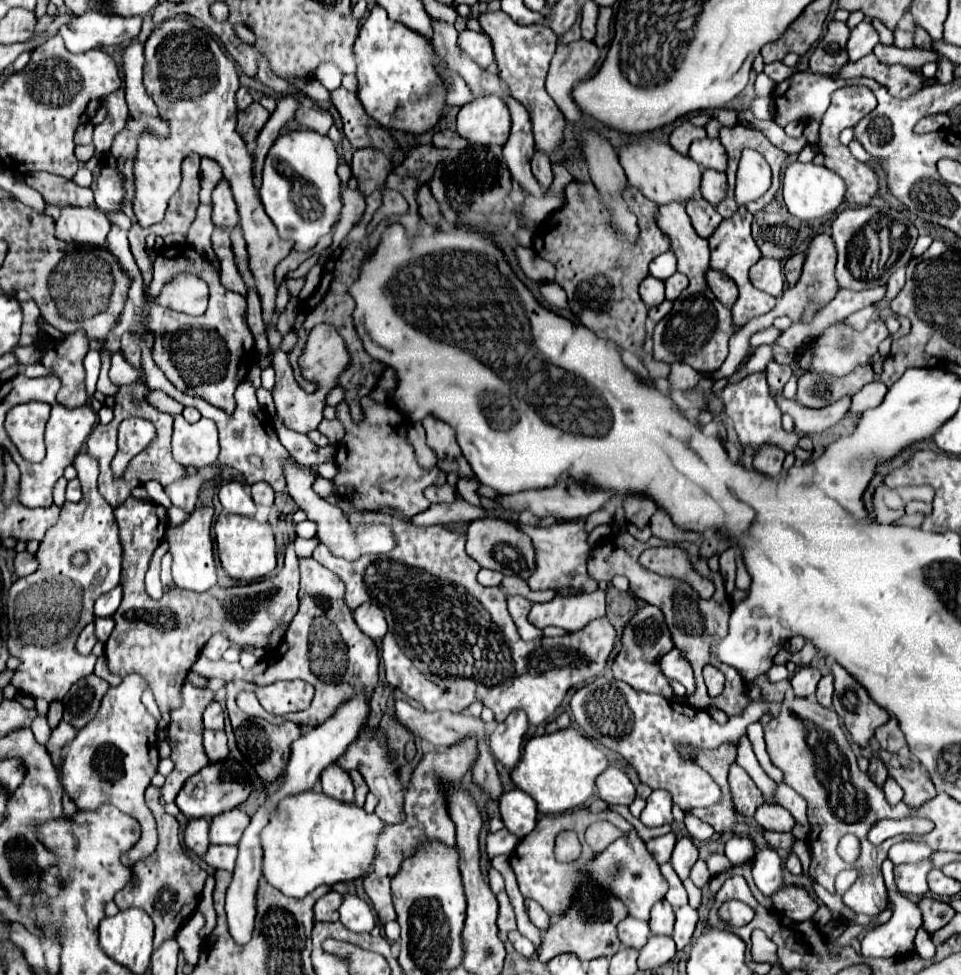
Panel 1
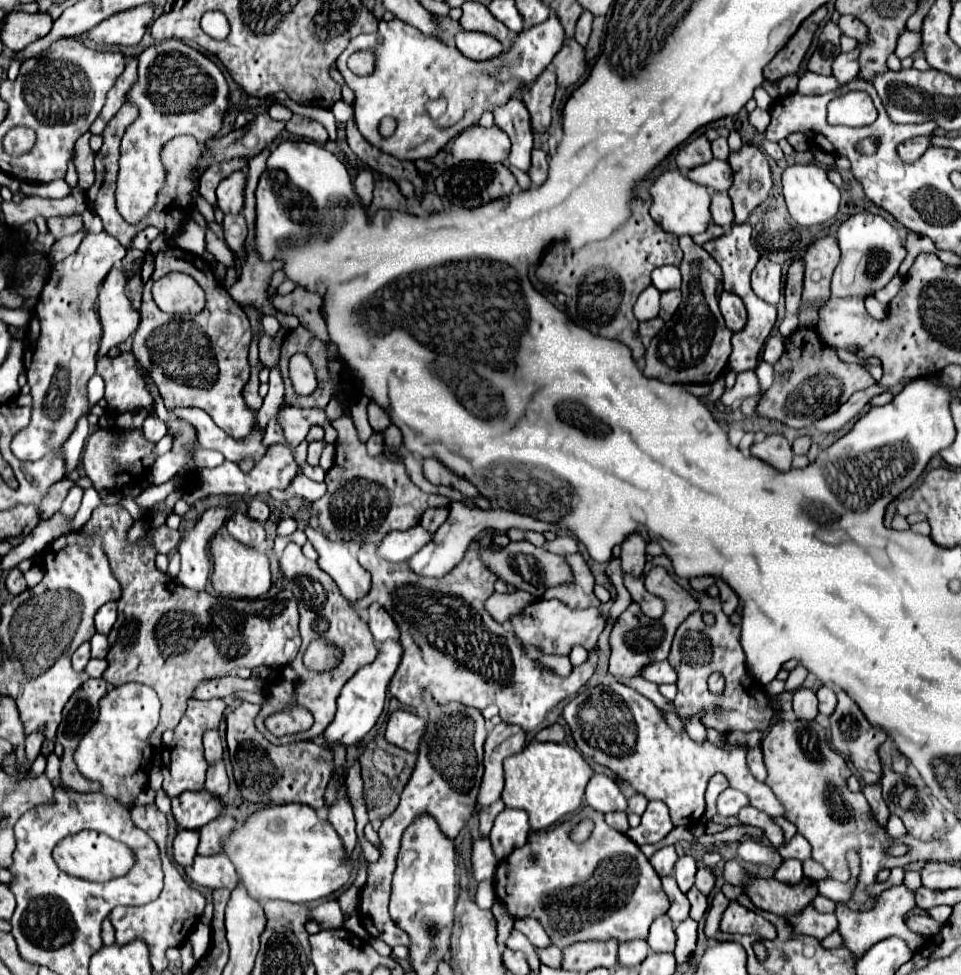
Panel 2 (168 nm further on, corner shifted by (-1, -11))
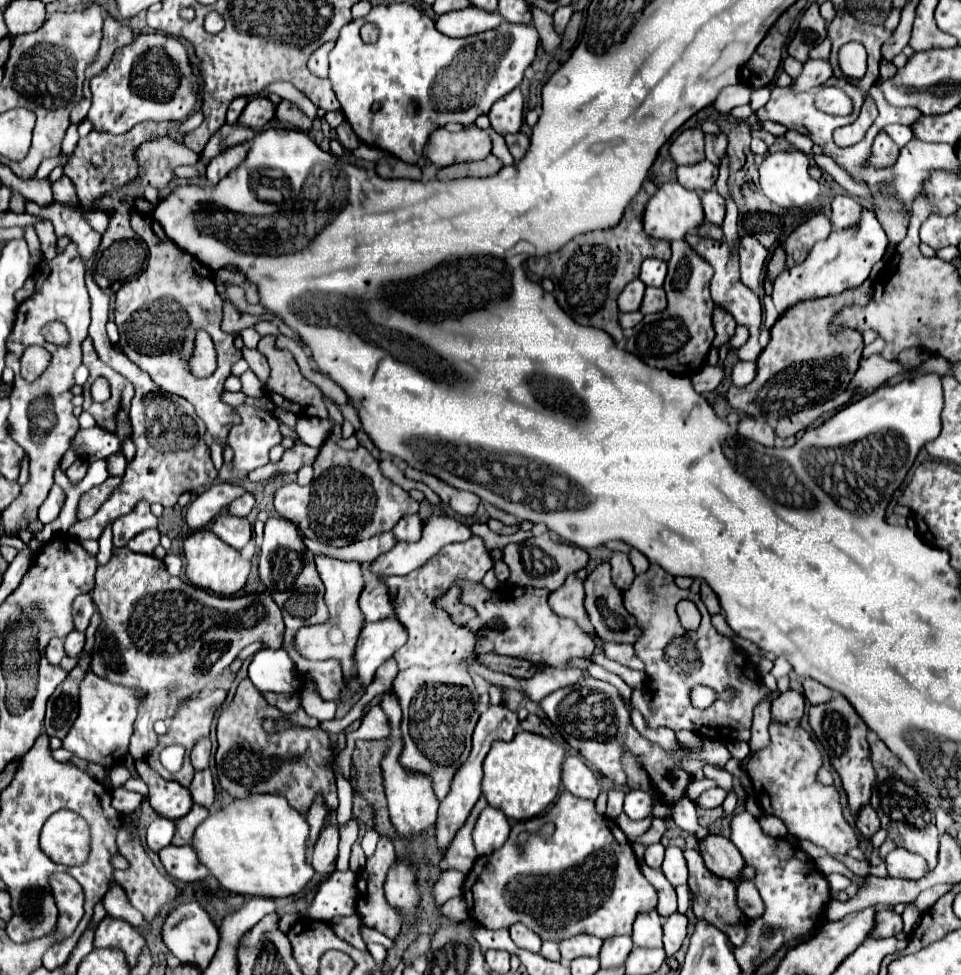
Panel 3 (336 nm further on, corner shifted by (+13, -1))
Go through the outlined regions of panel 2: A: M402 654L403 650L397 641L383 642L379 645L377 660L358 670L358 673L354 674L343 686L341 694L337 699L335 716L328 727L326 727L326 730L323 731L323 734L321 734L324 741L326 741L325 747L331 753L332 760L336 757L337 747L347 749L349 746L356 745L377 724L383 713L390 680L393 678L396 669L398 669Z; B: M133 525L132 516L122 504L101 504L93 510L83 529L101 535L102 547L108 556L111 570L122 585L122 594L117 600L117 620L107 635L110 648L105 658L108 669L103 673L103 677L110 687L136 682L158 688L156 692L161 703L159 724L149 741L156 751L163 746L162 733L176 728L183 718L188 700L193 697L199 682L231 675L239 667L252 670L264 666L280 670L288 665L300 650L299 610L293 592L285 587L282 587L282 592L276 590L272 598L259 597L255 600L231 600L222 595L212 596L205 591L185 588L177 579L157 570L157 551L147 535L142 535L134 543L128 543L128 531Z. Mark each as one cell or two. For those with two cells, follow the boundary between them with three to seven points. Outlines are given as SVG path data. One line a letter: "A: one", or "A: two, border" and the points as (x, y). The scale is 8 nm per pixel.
A: one
B: one

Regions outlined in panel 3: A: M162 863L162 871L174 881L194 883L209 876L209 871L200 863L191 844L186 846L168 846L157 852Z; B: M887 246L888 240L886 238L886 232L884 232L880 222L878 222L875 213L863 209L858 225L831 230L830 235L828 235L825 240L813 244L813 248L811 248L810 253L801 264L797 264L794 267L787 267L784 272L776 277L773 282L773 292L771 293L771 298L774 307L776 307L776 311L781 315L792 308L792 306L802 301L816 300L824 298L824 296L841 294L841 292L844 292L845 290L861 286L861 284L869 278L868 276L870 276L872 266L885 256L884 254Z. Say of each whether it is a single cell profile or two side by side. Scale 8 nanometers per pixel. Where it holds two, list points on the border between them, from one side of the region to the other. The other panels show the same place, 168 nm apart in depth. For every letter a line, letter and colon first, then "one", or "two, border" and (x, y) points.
A: one
B: one

